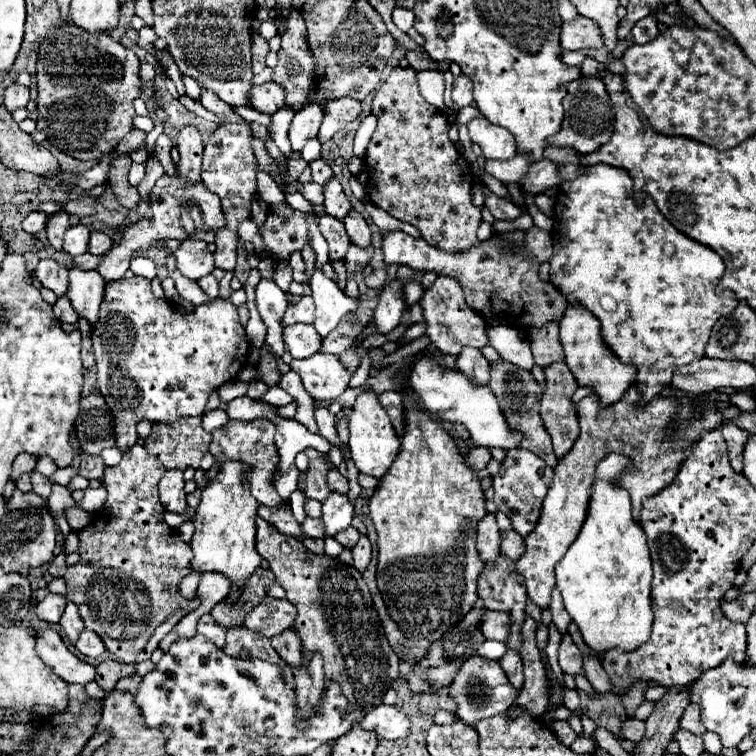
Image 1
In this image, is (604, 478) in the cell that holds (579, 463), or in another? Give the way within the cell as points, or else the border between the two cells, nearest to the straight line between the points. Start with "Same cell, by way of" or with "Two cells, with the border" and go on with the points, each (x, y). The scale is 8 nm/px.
Two cells, with the border (589, 501), (591, 487), (594, 481), (595, 467), (599, 464), (599, 461), (602, 461), (605, 457), (607, 457), (607, 455), (618, 454)

